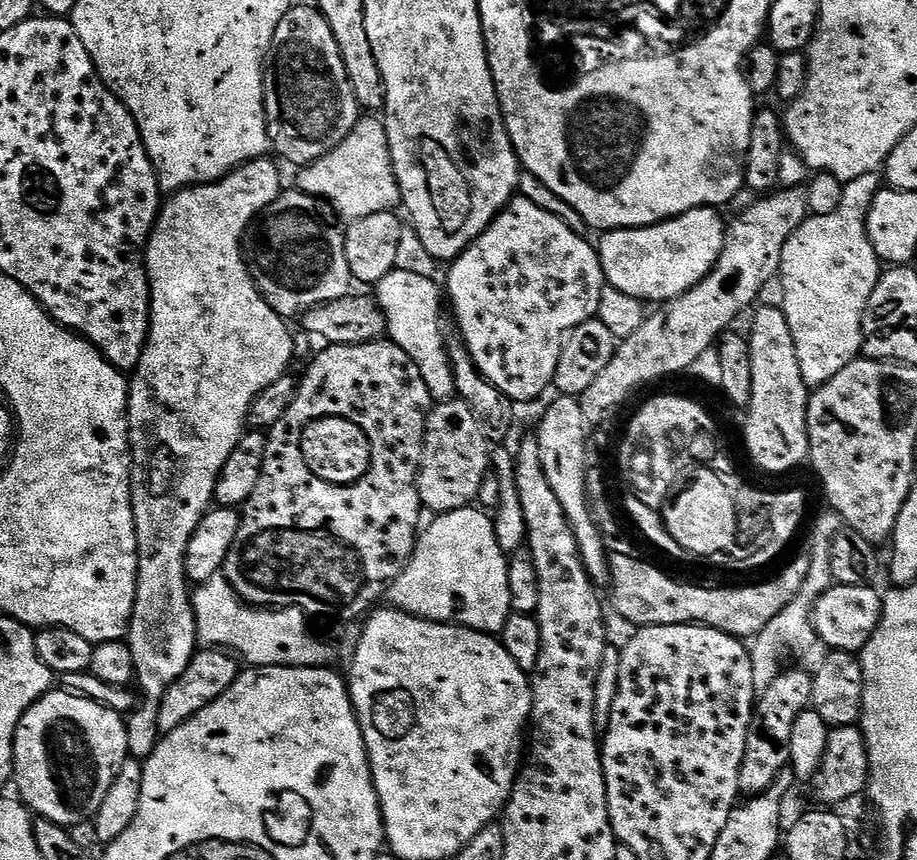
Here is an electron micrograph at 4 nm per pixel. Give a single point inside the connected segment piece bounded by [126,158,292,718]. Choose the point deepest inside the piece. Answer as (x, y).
(213, 344)

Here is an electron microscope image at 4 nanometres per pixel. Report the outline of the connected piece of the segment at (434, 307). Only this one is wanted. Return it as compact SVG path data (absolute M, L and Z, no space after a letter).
M393 270L382 278L380 283L375 285L374 294L379 300L382 310L387 315L387 335L390 340L400 346L414 362L417 363L422 372L422 384L431 395L435 396L435 401L447 401L453 397L457 391L457 382L453 376L452 361L449 349L444 349L444 336L440 333L440 294L442 298L442 288L435 284L428 276L423 276L420 272L400 272Z

